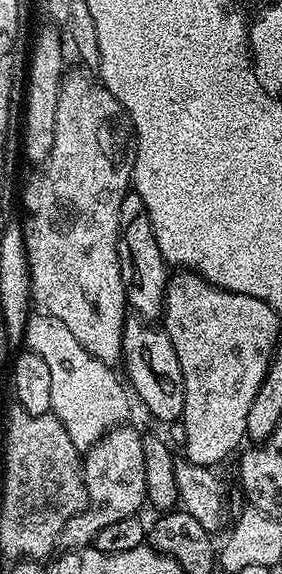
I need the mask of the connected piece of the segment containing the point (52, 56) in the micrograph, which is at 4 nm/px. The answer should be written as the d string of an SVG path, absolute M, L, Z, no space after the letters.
M45 26L39 33L35 36L35 45L31 48L31 65L27 68L27 76L25 75L25 99L22 101L21 107L21 119L23 118L23 152L27 155L27 160L31 166L39 166L44 162L51 159L51 150L53 148L53 142L55 141L55 123L57 122L57 98L59 97L59 83L63 80L65 75L65 67L63 68L63 44L65 48L65 40L61 35L60 29L55 26Z

